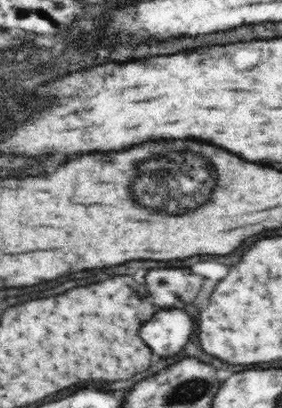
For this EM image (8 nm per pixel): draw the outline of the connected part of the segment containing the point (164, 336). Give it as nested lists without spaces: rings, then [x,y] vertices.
[[[162,310],[140,328],[142,340],[158,356],[174,356],[186,350],[192,334],[194,322],[184,310]]]

